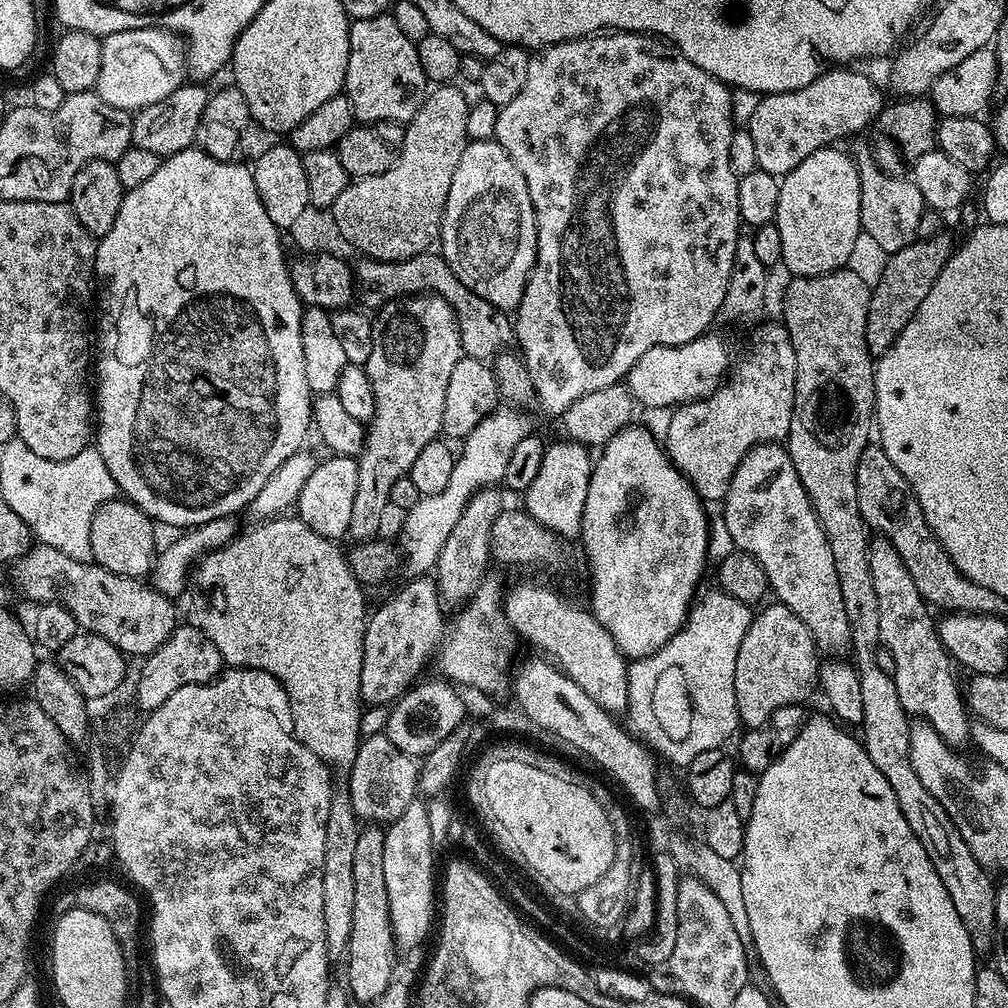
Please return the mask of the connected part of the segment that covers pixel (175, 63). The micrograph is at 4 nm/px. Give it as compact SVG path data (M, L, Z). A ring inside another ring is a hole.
M135 28L122 30L101 39L102 67L98 70L98 82L94 91L102 98L102 102L110 102L110 106L121 108L130 113L150 106L150 102L162 102L166 94L174 94L186 82L186 44L181 37L167 28Z

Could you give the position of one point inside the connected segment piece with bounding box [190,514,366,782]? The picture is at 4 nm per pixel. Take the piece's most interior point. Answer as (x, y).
(279, 598)

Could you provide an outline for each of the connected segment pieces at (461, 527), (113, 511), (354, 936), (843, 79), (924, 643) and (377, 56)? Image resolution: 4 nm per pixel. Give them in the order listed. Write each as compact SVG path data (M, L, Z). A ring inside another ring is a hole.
M496 486L481 488L466 502L466 510L462 510L462 518L454 525L450 538L446 538L446 546L442 546L442 554L438 554L438 562L434 569L436 591L443 603L463 606L478 590L478 586L486 579L484 570L490 565L490 526L494 518L506 506L506 500L500 497L501 489Z
M117 498L106 501L104 504L101 504L98 511L94 514L94 522L90 522L90 550L92 551L93 561L102 565L106 570L120 572L123 576L147 577L152 571L152 562L158 552L155 527L157 528L157 525L152 517L145 514L131 500Z
M380 826L361 827L354 849L354 926L350 930L350 942L346 953L346 961L348 960L346 988L353 1001L361 1000L366 1006L380 999L380 995L387 990L394 977L392 967L395 966L398 955L396 941L392 939L392 923L386 898L386 873L382 862L384 834L385 829Z
M833 66L828 71L817 76L810 86L793 92L769 92L761 95L752 112L752 117L746 121L746 127L750 138L754 138L754 150L758 150L758 162L756 166L764 172L774 174L778 178L787 176L802 158L810 158L810 154L817 152L819 148L835 145L836 140L844 140L855 132L860 132L869 127L875 121L880 109L885 107L886 99L880 93L880 88L864 72L851 72L848 66Z
M872 538L868 542L870 558L870 578L874 578L874 591L878 594L878 630L879 643L894 653L894 682L898 686L898 698L902 698L902 706L913 717L934 726L943 740L953 746L968 744L970 740L970 713L966 707L962 688L956 685L956 676L952 673L954 661L942 646L937 621L932 621L933 613L930 605L918 594L918 586L914 586L914 578L910 578L910 570L906 570L906 562L898 558L898 550L888 540Z
M392 14L353 20L348 33L350 58L346 62L343 95L348 97L357 121L364 126L380 126L383 120L407 125L430 91L422 62L418 62L416 42L402 34Z

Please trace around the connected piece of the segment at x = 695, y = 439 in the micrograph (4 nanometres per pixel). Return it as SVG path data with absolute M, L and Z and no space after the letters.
M783 323L760 324L752 332L748 353L737 364L735 361L730 378L725 379L706 398L689 400L675 409L666 439L667 456L693 485L701 500L723 501L728 493L730 478L734 478L734 470L738 470L738 462L742 462L754 445L787 441L797 374L798 358L794 358L794 342L790 342L790 334Z

